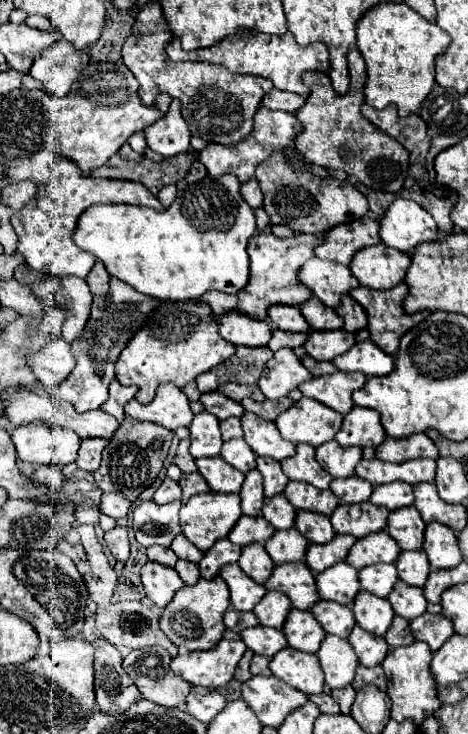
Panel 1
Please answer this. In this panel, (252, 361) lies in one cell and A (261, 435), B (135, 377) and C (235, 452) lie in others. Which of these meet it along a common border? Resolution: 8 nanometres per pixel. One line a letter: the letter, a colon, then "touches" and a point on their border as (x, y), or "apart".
A: apart
B: touches (217, 365)
C: apart

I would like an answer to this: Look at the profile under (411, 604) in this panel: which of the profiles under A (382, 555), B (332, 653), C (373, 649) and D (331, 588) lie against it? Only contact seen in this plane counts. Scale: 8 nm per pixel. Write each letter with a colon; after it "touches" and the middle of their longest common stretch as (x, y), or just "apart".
A: apart
B: apart
C: apart
D: apart

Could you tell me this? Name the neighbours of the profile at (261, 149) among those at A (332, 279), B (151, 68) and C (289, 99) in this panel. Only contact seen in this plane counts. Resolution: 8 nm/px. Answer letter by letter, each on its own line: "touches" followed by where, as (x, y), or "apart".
A: apart
B: touches (233, 143)
C: touches (277, 109)

